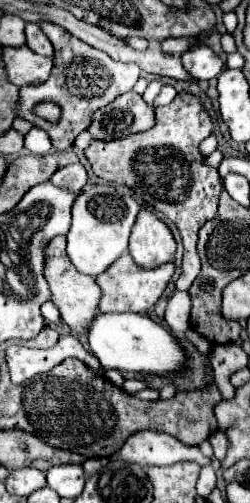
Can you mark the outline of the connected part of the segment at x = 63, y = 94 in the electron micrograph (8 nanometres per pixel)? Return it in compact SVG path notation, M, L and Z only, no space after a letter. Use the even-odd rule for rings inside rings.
M40 21L38 27L46 33L46 37L54 45L54 63L56 65L54 65L52 75L50 75L50 79L46 83L22 87L20 99L18 99L18 117L26 119L28 123L32 123L38 129L44 129L50 135L54 149L64 151L64 149L68 149L72 145L76 135L82 133L88 127L90 117L92 117L92 113L96 109L108 105L118 95L122 95L122 93L126 93L126 91L130 91L134 87L134 83L140 77L140 67L136 67L134 63L112 61L106 53L102 53L102 51L90 47L88 43L76 39L72 33L64 31L62 27L54 27L54 23ZM94 59L98 59L98 65L94 65ZM42 101L54 101L54 103L58 103L62 107L62 119L56 125L44 121L44 119L40 119L40 117L36 117L32 113L32 107L42 103Z

